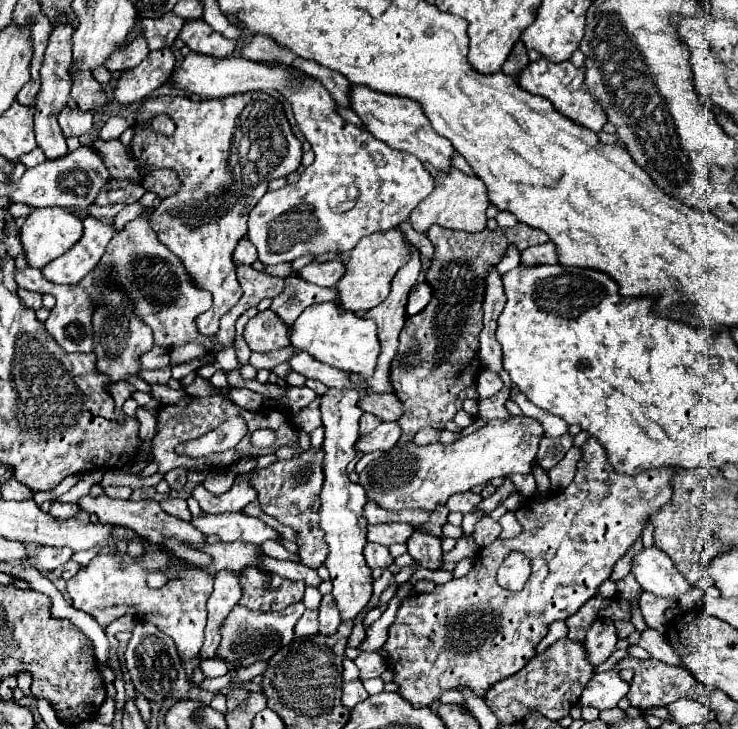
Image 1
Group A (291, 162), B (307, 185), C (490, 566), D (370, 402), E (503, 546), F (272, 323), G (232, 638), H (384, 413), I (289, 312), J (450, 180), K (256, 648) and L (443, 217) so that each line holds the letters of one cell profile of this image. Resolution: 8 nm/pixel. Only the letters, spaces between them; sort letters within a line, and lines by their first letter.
A
B
C E
D H
F
G K
I
J L

